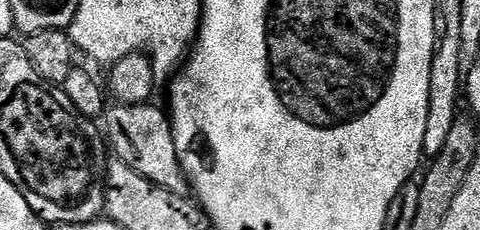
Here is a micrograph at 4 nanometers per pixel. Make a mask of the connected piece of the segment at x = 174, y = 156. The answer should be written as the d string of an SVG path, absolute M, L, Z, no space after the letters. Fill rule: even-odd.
M153 102L139 104L126 103L124 106L111 107L104 113L104 131L108 143L118 157L128 160L129 165L139 174L157 180L161 184L169 184L176 174L177 167L182 167L182 157L177 154L177 140L173 137L173 125L164 107L156 108ZM165 111L165 112L164 112ZM109 131L109 132L108 132Z

